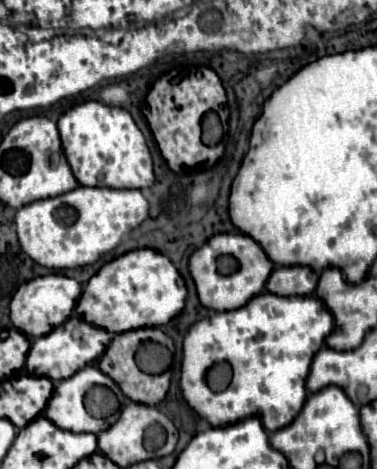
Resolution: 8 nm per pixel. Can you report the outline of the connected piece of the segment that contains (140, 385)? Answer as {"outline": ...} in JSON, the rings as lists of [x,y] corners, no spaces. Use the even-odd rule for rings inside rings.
{"outline":[[[141,328],[141,330],[133,330],[133,332],[123,332],[123,334],[117,334],[105,356],[101,356],[99,360],[99,368],[107,374],[107,376],[113,376],[113,380],[117,380],[119,388],[125,392],[127,398],[131,398],[133,402],[139,402],[139,404],[149,404],[149,406],[155,406],[159,404],[167,390],[169,390],[169,382],[171,382],[171,374],[161,374],[161,376],[151,376],[151,374],[145,374],[137,368],[135,364],[135,350],[137,346],[143,342],[143,340],[153,340],[153,338],[163,338],[165,332],[161,332],[159,328]]]}

